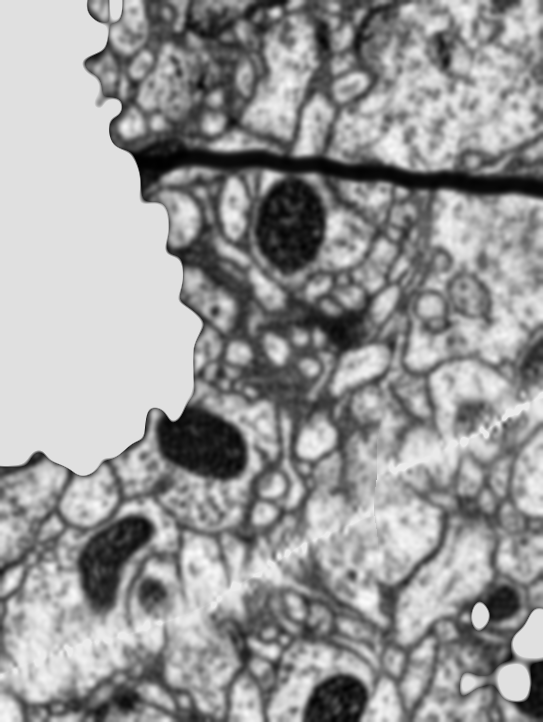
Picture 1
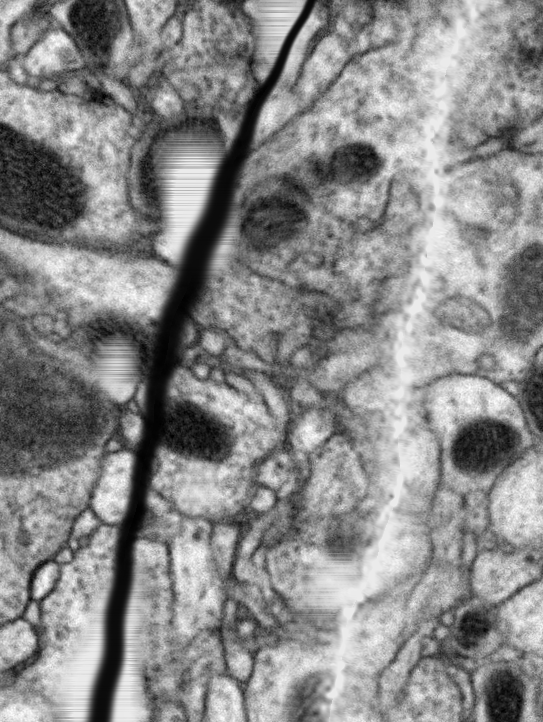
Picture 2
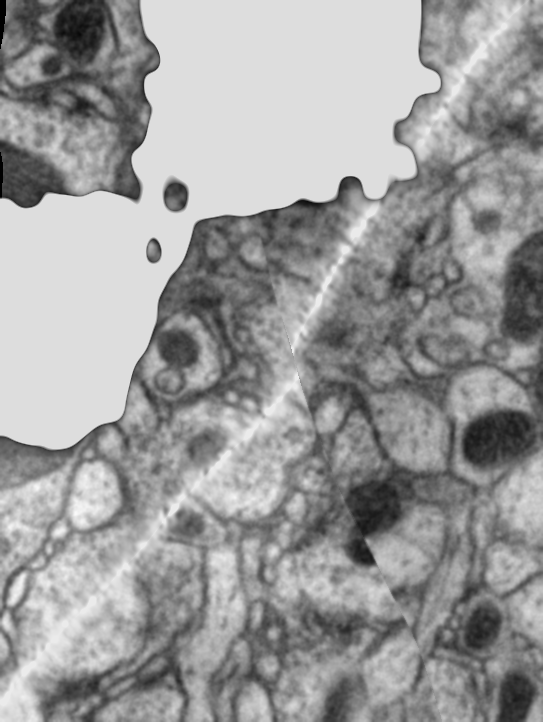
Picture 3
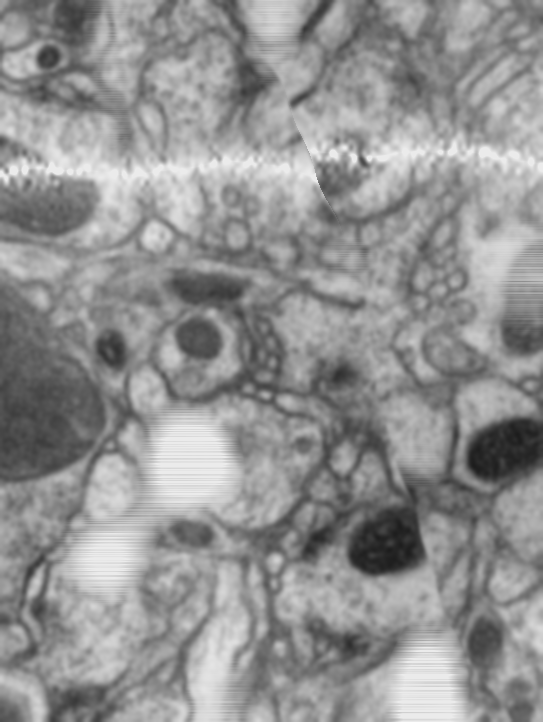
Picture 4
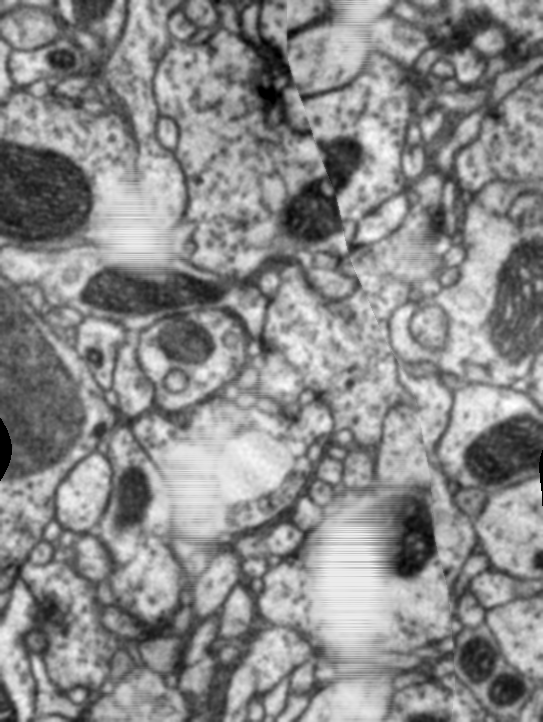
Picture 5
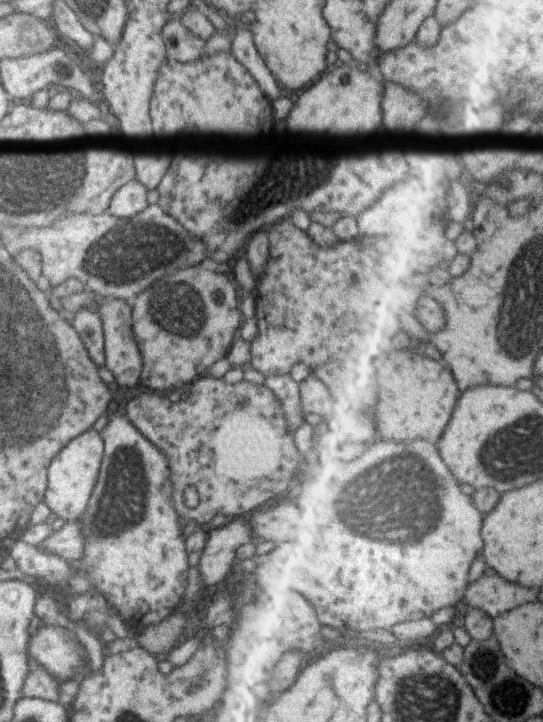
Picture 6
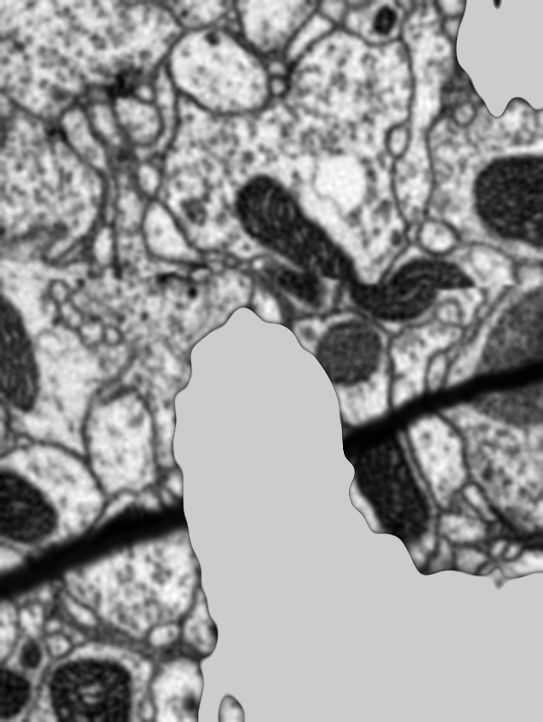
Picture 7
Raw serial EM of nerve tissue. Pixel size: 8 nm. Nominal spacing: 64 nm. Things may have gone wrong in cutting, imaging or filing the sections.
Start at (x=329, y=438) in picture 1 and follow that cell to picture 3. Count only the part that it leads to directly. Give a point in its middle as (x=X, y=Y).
(x=329, y=413)

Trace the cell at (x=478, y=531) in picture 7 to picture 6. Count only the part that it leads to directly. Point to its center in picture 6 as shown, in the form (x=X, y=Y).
(x=68, y=543)

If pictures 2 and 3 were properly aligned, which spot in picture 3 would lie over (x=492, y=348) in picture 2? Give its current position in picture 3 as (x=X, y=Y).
(x=500, y=335)

